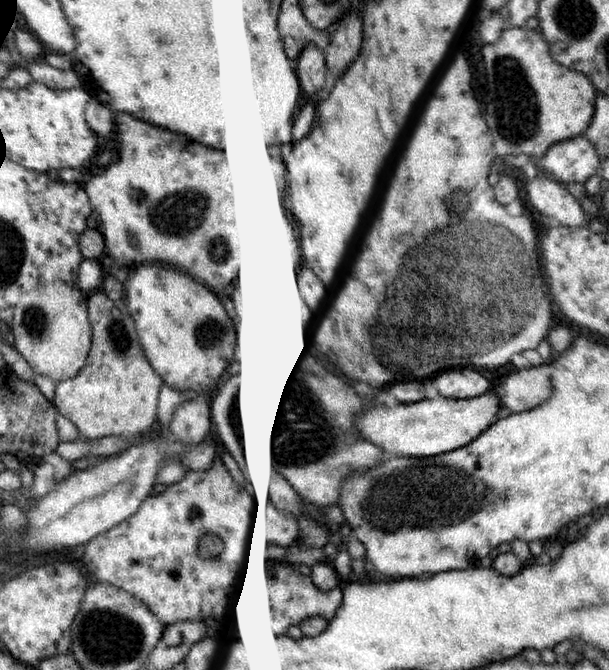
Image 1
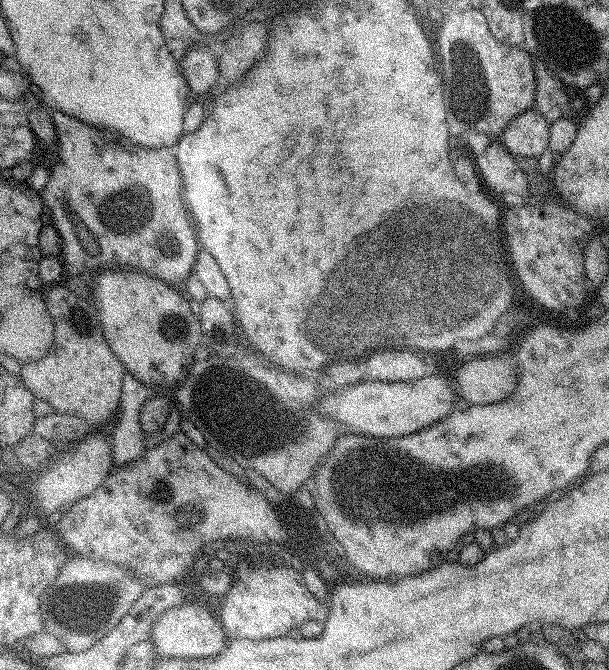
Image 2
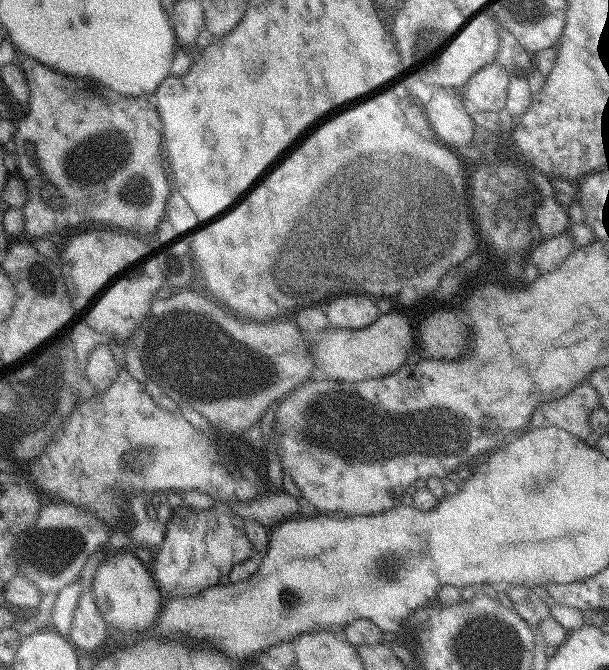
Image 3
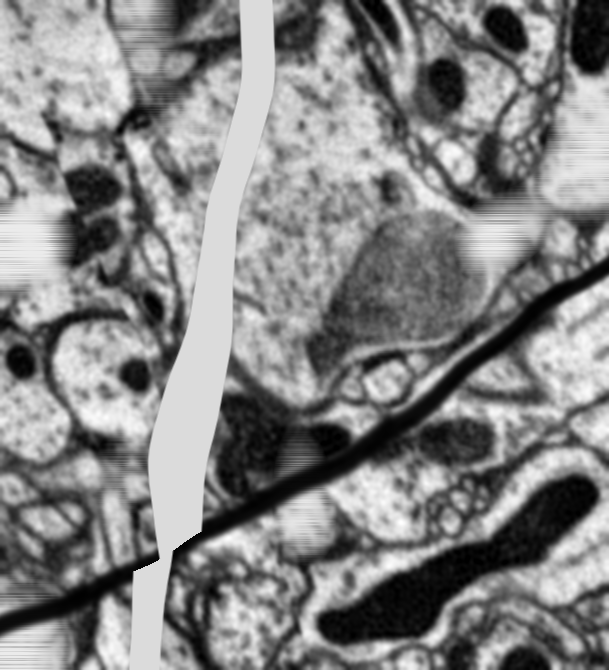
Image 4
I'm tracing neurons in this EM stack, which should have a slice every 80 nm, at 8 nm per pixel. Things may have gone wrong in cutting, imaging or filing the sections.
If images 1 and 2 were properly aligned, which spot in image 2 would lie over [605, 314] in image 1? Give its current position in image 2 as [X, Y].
[561, 294]

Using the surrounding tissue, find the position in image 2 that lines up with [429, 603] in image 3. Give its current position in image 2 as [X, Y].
[473, 658]

